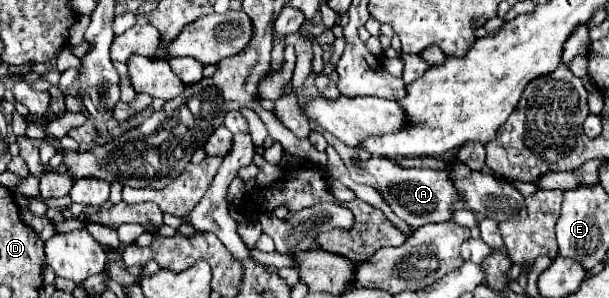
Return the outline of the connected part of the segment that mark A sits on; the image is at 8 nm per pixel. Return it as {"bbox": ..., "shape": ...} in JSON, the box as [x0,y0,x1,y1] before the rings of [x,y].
{"bbox":[354,157,462,229],"shape":[[[370,157],[368,161],[354,159],[354,165],[376,177],[378,191],[388,201],[390,209],[406,221],[412,229],[418,229],[426,223],[438,223],[452,219],[452,211],[456,201],[462,201],[454,185],[448,181],[448,175],[444,171],[432,171],[432,169],[402,169],[394,165],[386,157]]]}

